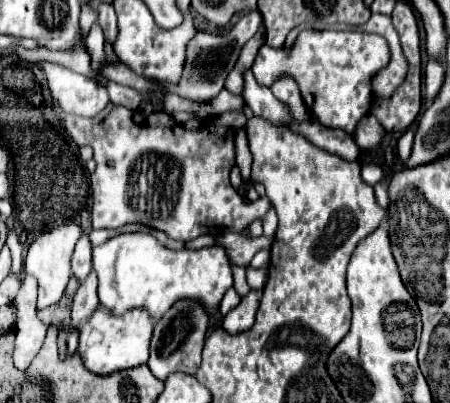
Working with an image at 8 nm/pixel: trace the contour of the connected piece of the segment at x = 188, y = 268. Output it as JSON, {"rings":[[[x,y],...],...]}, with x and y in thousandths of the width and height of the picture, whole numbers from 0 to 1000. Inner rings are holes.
{"rings":[[[313,573],[269,578],[251,593],[238,593],[224,608],[216,608],[207,618],[207,667],[220,687],[224,757],[233,757],[247,777],[260,777],[260,782],[269,782],[282,767],[318,757],[331,767],[331,782],[340,792],[358,792],[358,782],[380,762],[380,752],[389,752],[402,737],[451,737],[451,752],[456,752],[456,762],[464,762],[464,777],[478,777],[491,737],[518,707],[509,643],[491,608],[433,620],[411,618],[411,633],[393,633],[393,623],[362,613],[336,578],[313,578]]]}

